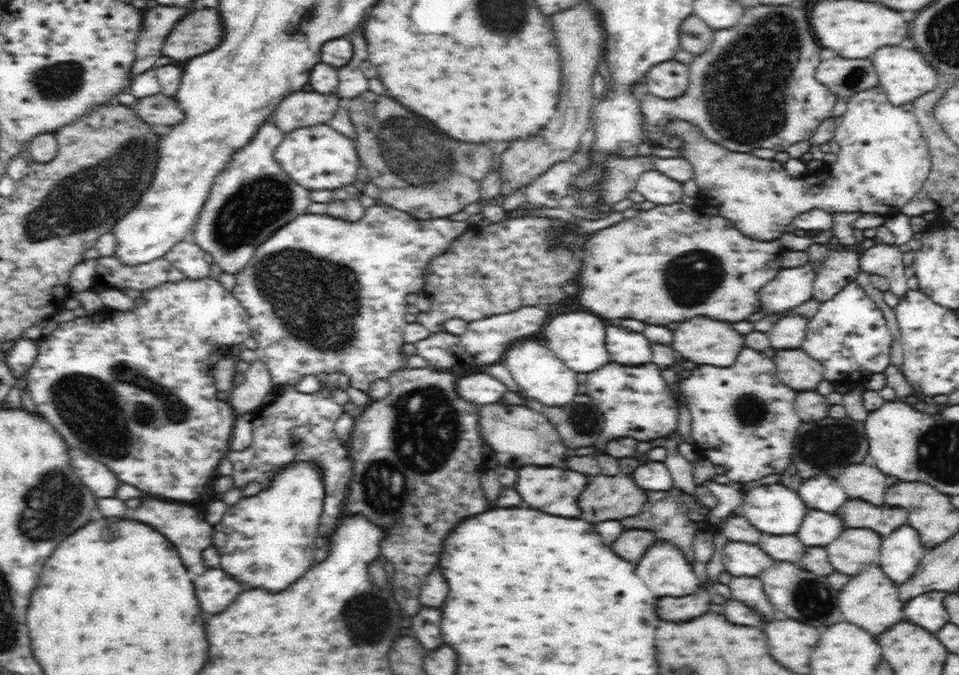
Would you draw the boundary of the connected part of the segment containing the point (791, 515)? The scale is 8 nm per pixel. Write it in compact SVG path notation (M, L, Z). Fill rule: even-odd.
M780 484L761 485L745 492L739 512L766 535L796 534L808 508L797 491Z

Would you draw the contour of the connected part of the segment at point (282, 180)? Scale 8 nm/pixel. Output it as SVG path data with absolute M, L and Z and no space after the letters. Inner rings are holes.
M272 121L264 123L246 148L235 154L232 162L211 186L208 201L194 226L194 242L208 254L223 272L235 276L255 256L256 246L300 214L308 213L310 190L294 184L276 161L275 152L284 140L284 131Z

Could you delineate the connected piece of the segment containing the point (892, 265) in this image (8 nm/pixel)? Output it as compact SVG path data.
M877 244L871 248L864 249L859 255L860 272L879 275L889 279L890 276L902 276L904 274L904 263L902 254L896 244Z

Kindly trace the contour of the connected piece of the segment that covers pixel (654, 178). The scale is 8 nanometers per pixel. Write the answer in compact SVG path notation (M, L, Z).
M654 169L644 172L638 178L635 190L644 196L645 201L657 206L668 206L681 202L684 195L682 183Z

